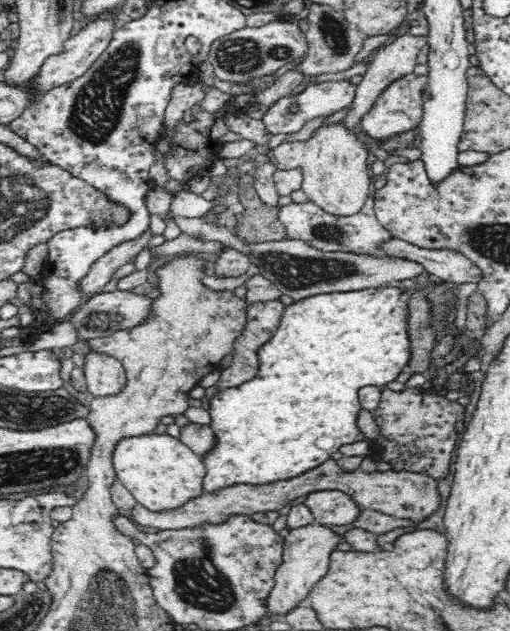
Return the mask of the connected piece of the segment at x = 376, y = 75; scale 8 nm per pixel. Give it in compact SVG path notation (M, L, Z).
M404 31L392 43L388 42L373 53L373 60L364 73L361 82L356 86L355 98L350 105L347 116L342 120L342 124L350 129L350 132L352 132L354 126L358 125L362 116L374 105L375 99L383 92L383 89L386 89L388 84L391 84L396 78L404 77L415 68L417 55L426 44L427 36L414 36Z

